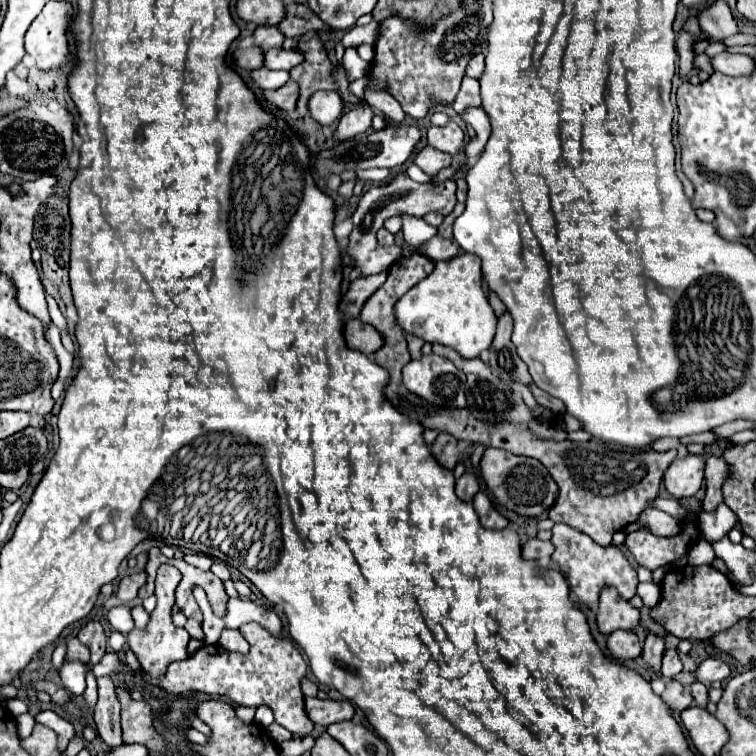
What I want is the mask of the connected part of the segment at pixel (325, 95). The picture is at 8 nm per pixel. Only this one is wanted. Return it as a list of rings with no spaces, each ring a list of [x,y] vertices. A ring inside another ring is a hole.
[[[320,90],[320,92],[312,94],[308,108],[310,108],[312,120],[316,120],[320,126],[328,128],[334,122],[338,122],[338,118],[344,114],[346,102],[342,100],[342,96],[338,96],[336,90],[332,90],[332,92]]]

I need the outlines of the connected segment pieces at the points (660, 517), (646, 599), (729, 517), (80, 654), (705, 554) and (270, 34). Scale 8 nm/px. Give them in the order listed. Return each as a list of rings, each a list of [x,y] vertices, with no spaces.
[[[646,508],[640,518],[636,520],[644,530],[656,534],[656,536],[674,536],[680,532],[680,520],[672,518],[670,514],[656,510],[656,508]]]
[[[646,582],[646,584],[638,584],[638,596],[642,598],[644,606],[654,608],[660,602],[660,588],[654,582]]]
[[[726,504],[716,508],[716,512],[702,511],[698,516],[698,525],[710,542],[718,542],[718,538],[726,536],[736,524],[738,524],[736,514],[732,514],[732,510]]]
[[[70,636],[66,641],[67,644],[67,652],[66,652],[66,660],[70,662],[70,660],[80,660],[80,662],[87,663],[90,660],[90,651],[87,646],[82,646],[80,642],[78,642],[77,637]]]
[[[699,540],[688,550],[688,564],[690,566],[702,566],[702,564],[712,564],[714,560],[714,550],[705,540]]]
[[[258,26],[254,30],[254,46],[262,50],[278,48],[284,42],[284,34],[276,26]]]

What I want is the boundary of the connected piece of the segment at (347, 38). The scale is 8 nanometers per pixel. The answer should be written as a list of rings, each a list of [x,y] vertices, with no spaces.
[[[373,21],[365,26],[354,26],[352,29],[346,32],[342,38],[342,44],[345,49],[350,46],[374,44],[378,35],[379,24]]]

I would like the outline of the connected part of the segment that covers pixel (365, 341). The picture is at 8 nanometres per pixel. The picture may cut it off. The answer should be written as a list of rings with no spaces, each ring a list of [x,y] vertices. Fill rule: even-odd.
[[[358,318],[344,322],[344,340],[346,340],[348,348],[360,350],[366,356],[370,356],[372,352],[376,352],[384,344],[382,338],[380,338],[380,334],[376,336],[376,330],[372,326],[362,324]]]

